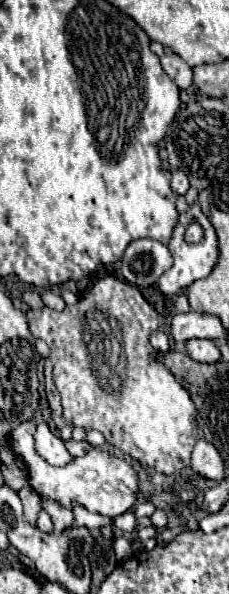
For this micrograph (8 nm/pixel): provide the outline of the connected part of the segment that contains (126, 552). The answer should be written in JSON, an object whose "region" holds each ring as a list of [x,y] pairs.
{"region":[[[117,538],[115,540],[115,554],[117,554],[117,558],[119,560],[127,560],[127,558],[131,558],[131,544],[129,544],[129,538]]]}

